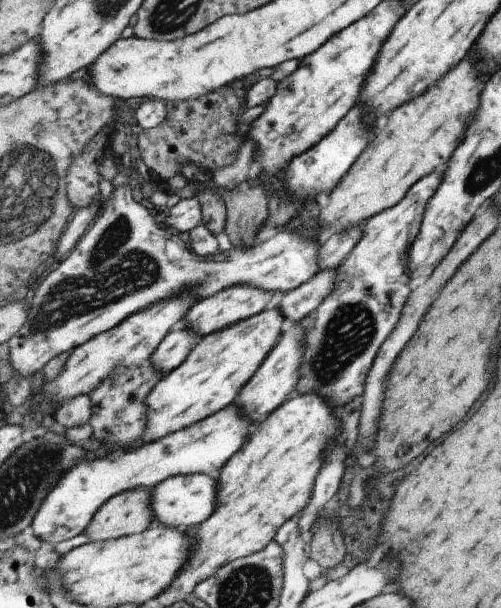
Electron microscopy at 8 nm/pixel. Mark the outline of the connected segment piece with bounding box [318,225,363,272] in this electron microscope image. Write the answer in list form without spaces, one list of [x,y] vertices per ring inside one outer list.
[[[360,225],[348,231],[343,231],[339,235],[333,235],[327,242],[322,244],[322,261],[318,262],[320,272],[339,268],[362,239],[362,228],[363,225]]]

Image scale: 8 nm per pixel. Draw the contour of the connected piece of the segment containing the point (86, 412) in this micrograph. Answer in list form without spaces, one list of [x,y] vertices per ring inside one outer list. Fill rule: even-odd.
[[[90,395],[73,397],[55,412],[52,425],[61,429],[80,427],[90,422],[93,413],[93,401]]]

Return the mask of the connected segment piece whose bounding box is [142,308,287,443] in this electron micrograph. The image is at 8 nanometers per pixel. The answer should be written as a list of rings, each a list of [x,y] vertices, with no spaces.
[[[274,308],[201,338],[185,362],[167,373],[146,398],[149,421],[142,442],[158,441],[233,405],[242,388],[270,356],[285,319],[286,315]]]

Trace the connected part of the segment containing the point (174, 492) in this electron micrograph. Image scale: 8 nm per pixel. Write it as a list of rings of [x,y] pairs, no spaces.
[[[203,473],[179,475],[168,478],[154,488],[153,505],[154,522],[180,531],[187,531],[195,525],[203,524],[218,506],[217,476],[212,477]]]

